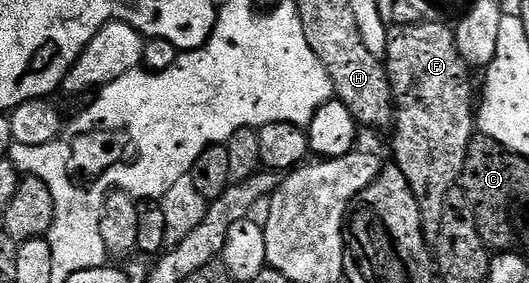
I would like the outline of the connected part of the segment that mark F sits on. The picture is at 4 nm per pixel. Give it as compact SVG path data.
M419 22L413 24L405 24L399 30L393 31L391 33L390 39L388 41L388 50L386 53L386 67L387 67L387 74L389 78L389 84L392 87L392 102L395 105L395 121L394 121L394 131L396 130L396 137L392 140L392 152L396 155L396 160L394 160L395 167L400 168L402 170L402 174L406 174L406 182L410 182L410 190L414 194L414 198L418 202L418 208L421 210L421 218L422 218L422 226L424 229L429 229L432 224L431 216L433 214L434 220L436 223L440 224L444 220L444 203L448 200L448 191L451 188L455 189L457 187L458 181L460 179L460 175L462 174L462 170L464 169L464 163L466 162L466 150L470 146L470 142L472 141L474 133L477 131L478 128L478 112L477 109L474 107L474 100L472 104L472 76L473 73L470 71L468 63L462 58L462 54L458 52L458 46L456 45L456 33L453 31L451 27L448 28L444 24L428 24L429 22Z

